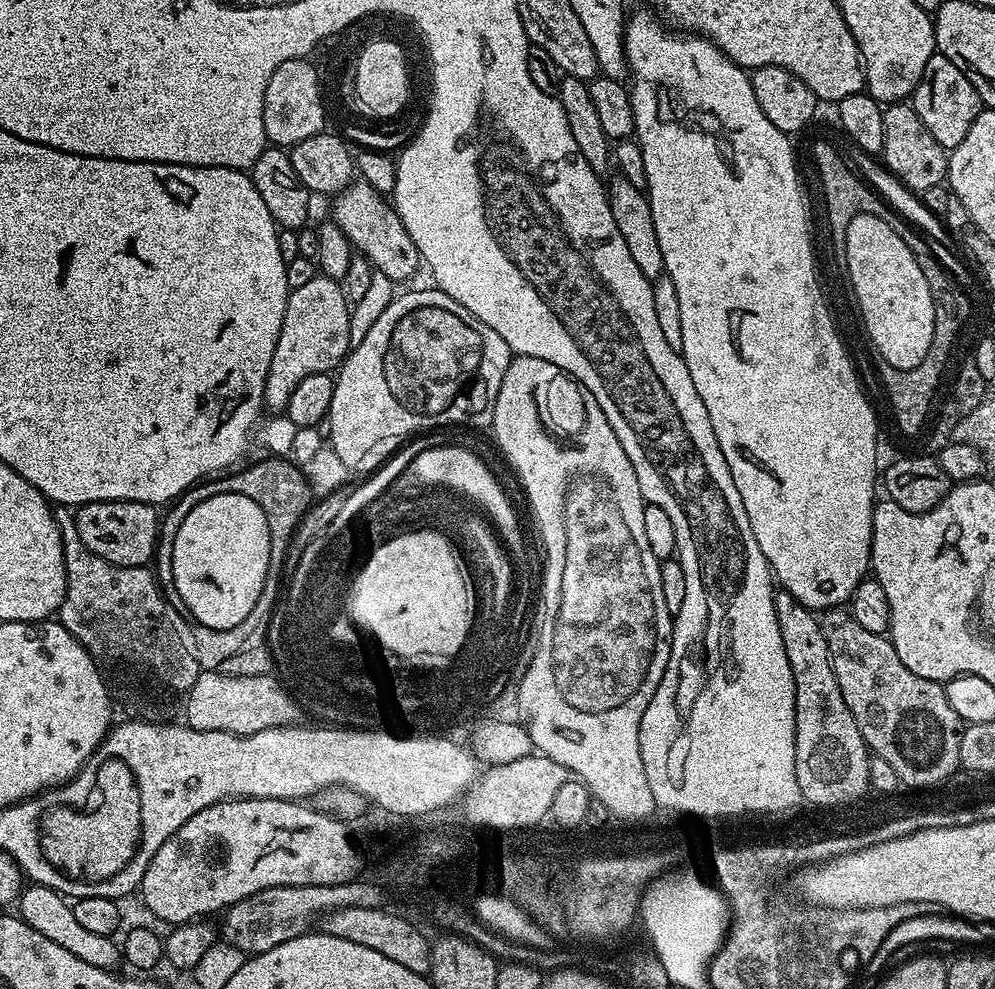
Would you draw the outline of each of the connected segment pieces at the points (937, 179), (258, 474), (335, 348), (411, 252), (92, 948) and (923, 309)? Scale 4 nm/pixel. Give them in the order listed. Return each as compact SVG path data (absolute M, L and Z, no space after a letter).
M908 102L890 104L884 108L880 156L884 167L915 194L925 194L931 188L943 185L948 175L949 153L934 142L934 134L922 126L922 118L918 118Z
M267 458L268 460L260 460L257 464L252 464L249 468L241 467L239 470L233 471L232 474L236 480L230 480L226 474L219 478L208 478L198 484L193 484L188 491L176 497L174 503L167 509L168 513L163 513L161 524L158 532L163 545L170 546L173 539L178 534L178 526L182 526L186 514L190 514L190 510L194 510L192 504L198 506L198 502L206 502L208 492L218 492L224 494L224 488L232 488L230 494L240 494L240 488L243 488L242 495L246 498L256 496L256 501L260 500L260 496L264 496L264 506L261 508L262 514L272 516L271 528L290 528L294 532L296 527L300 525L300 520L308 512L314 503L314 497L311 492L311 486L307 482L305 473L295 468L288 458Z
M317 274L297 289L291 289L286 302L286 314L282 318L282 330L278 334L278 346L274 346L274 358L270 358L270 370L266 374L264 407L269 413L280 414L287 409L290 394L294 394L298 382L310 374L335 373L348 355L350 344L350 301L344 294L341 281Z
M357 179L338 193L334 203L331 219L341 228L353 249L367 257L375 271L393 282L399 282L410 279L422 268L422 257L418 246L414 246L414 238L406 234L406 226L402 226L402 218L395 207L374 186Z
M29 883L18 897L19 904L18 915L20 919L27 922L34 930L38 930L38 934L50 938L50 942L62 946L62 950L70 950L70 954L74 954L74 958L82 958L82 962L90 962L90 966L98 966L109 970L115 969L117 967L116 963L118 965L121 963L121 945L111 936L90 934L90 930L85 930L74 919L72 904L59 892L41 884Z
M858 214L850 222L848 233L842 237L844 244L844 260L848 263L848 280L852 283L852 292L856 295L856 304L860 307L860 316L864 319L864 328L868 331L871 347L898 370L906 372L918 366L922 358L930 350L930 342L934 338L934 302L930 289L926 284L926 274L922 274L922 266L918 266L918 258L902 242L886 223L874 214Z

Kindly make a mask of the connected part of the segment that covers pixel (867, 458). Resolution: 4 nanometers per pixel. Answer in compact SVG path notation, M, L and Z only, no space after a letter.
M645 8L627 17L624 52L628 55L630 69L636 127L634 136L642 150L642 162L646 162L646 195L654 214L658 246L662 246L664 271L677 290L678 314L682 320L682 348L679 353L684 357L686 370L690 370L698 398L702 398L706 405L706 414L710 414L714 438L718 438L718 446L722 446L722 458L726 458L726 466L730 466L730 478L734 478L742 506L746 506L746 518L750 518L754 542L758 542L758 550L762 550L768 567L772 569L775 583L807 608L840 608L847 605L856 587L869 575L872 562L872 509L878 500L877 409L860 389L862 380L854 367L853 357L848 357L836 333L836 324L828 313L828 304L824 301L824 292L816 277L816 256L812 253L812 236L808 233L808 208L804 205L804 192L800 189L800 176L796 173L796 156L788 141L791 139L789 133L778 130L778 126L774 126L774 122L762 114L762 106L758 106L758 98L754 98L751 75L745 69L737 66L717 44L699 34L672 36L673 29L659 19L652 20L653 13Z

